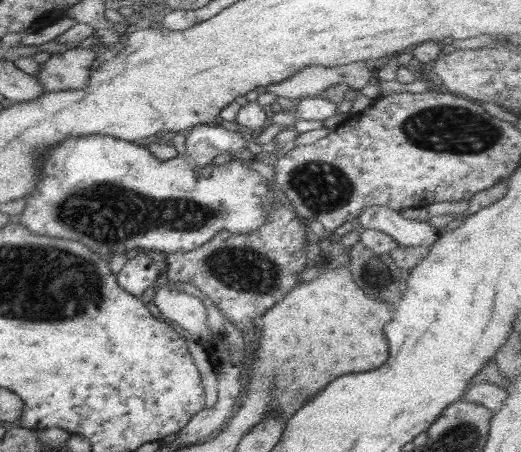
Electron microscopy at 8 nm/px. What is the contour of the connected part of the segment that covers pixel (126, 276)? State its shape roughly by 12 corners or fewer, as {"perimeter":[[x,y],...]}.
{"perimeter":[[144,251],[118,273],[118,286],[136,298],[157,282],[159,268]]}

